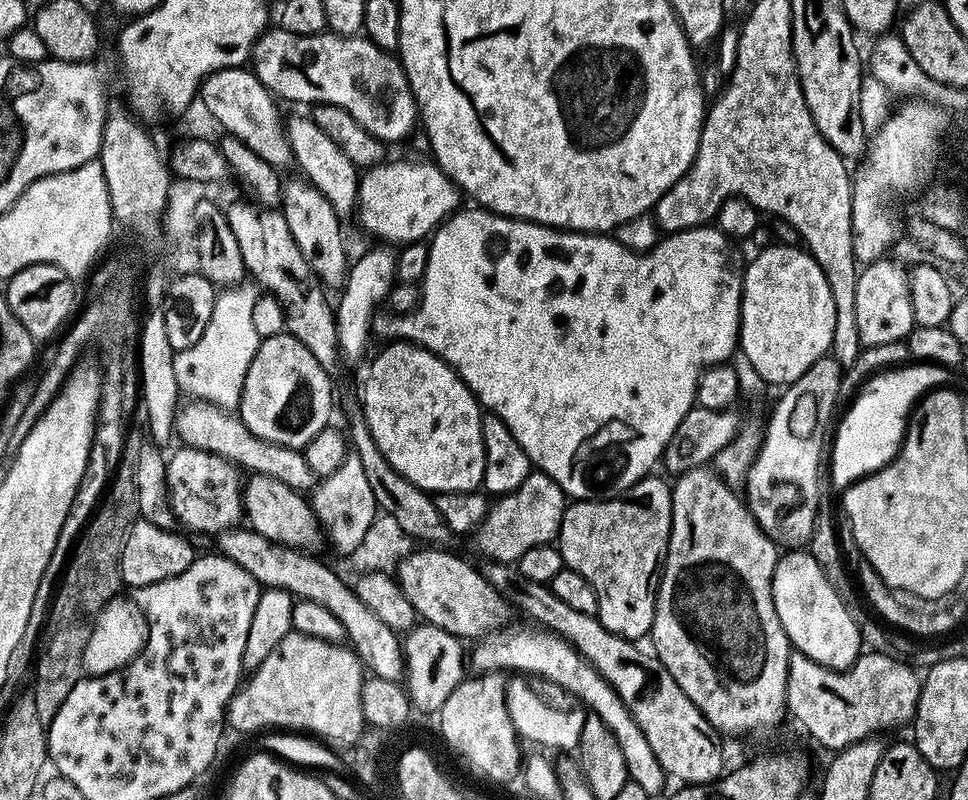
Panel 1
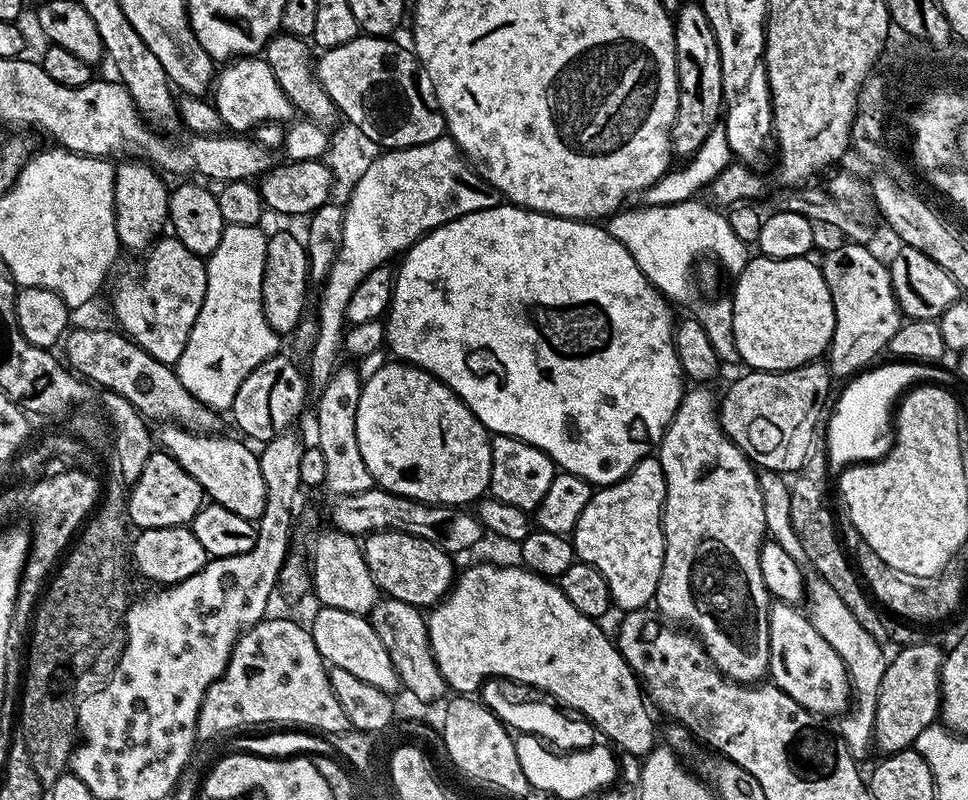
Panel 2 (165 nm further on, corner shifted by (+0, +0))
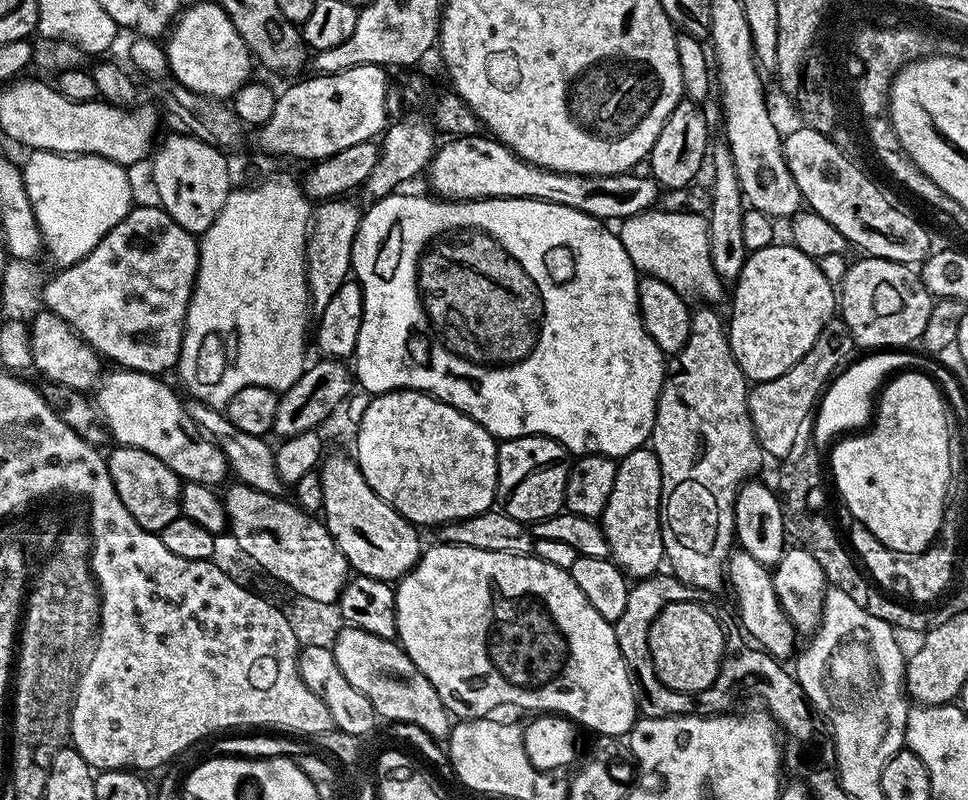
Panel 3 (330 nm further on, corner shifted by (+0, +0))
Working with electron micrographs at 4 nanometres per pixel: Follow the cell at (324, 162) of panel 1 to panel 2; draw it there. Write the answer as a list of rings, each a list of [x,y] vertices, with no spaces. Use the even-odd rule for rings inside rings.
[[[259,55],[237,58],[225,63],[214,80],[214,103],[222,118],[224,128],[236,134],[248,134],[260,124],[274,122],[284,124],[291,121],[294,109],[290,98],[278,86],[274,70],[270,70],[267,60]]]

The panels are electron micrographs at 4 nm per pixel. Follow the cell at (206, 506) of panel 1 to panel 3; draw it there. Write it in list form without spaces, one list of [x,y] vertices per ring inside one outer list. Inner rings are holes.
[[[113,447],[112,453],[107,453],[106,459],[110,478],[114,482],[114,490],[118,490],[118,498],[122,498],[122,506],[130,510],[134,522],[142,526],[147,532],[160,533],[166,525],[174,522],[174,518],[181,515],[180,489],[182,481],[166,462],[154,458],[146,450]]]

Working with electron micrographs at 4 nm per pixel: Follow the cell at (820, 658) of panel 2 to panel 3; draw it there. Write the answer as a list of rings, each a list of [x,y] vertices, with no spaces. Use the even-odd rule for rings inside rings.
[[[733,550],[728,554],[726,584],[729,589],[732,587],[732,596],[736,599],[736,612],[740,615],[738,623],[741,629],[749,637],[752,635],[757,641],[752,640],[769,656],[781,662],[787,661],[787,656],[793,655],[792,647],[795,646],[796,640],[798,641],[798,633],[782,610],[778,596],[774,594],[769,565],[757,562],[750,554]]]

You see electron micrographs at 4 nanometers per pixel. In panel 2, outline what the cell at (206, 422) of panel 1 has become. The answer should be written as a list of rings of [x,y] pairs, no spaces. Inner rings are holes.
[[[76,328],[67,333],[63,341],[63,359],[67,367],[97,389],[108,388],[111,395],[126,398],[149,421],[171,422],[192,432],[212,434],[217,431],[220,420],[215,407],[203,404],[178,378],[175,367],[150,358],[142,346],[128,339],[123,331],[111,332],[108,328]]]

